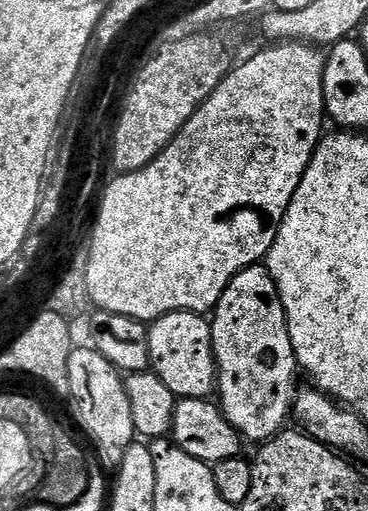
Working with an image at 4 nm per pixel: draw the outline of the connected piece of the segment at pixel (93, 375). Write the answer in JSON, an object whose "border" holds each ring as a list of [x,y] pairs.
{"border":[[[91,348],[73,349],[68,365],[70,401],[76,405],[76,418],[86,437],[96,449],[96,458],[104,466],[118,468],[138,435],[134,428],[134,415],[130,413],[130,400],[126,396],[124,378],[106,360]]]}

